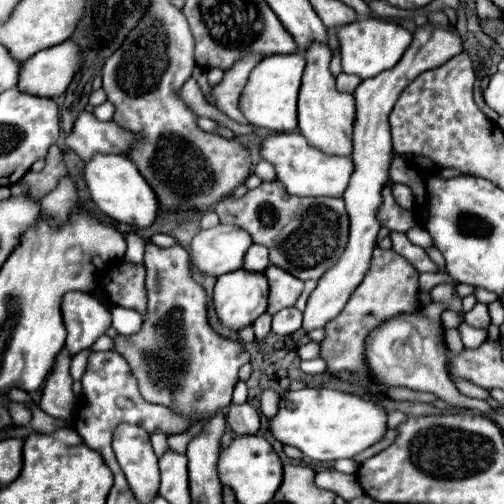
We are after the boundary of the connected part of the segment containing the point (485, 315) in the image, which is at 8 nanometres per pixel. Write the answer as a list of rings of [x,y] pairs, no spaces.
[[[477,302],[477,304],[473,306],[473,310],[465,312],[463,318],[465,318],[465,322],[467,322],[469,326],[473,326],[473,328],[487,328],[487,326],[491,324],[487,304],[481,304],[481,302]]]

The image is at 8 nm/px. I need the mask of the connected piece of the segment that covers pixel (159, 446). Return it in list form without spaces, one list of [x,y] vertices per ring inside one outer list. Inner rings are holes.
[[[151,432],[151,442],[153,442],[153,450],[157,456],[161,456],[169,448],[165,432]]]

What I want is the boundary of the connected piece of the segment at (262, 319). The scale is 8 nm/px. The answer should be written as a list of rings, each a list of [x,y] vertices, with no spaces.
[[[265,312],[265,314],[261,314],[255,322],[253,322],[253,328],[255,328],[255,338],[257,340],[263,340],[267,334],[269,334],[269,330],[271,330],[271,316]]]

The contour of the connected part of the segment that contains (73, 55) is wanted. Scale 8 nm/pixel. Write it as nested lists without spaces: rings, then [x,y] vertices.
[[[67,40],[59,46],[45,48],[23,62],[23,76],[19,76],[19,88],[37,96],[61,96],[73,76],[81,70],[83,48],[77,42]]]

